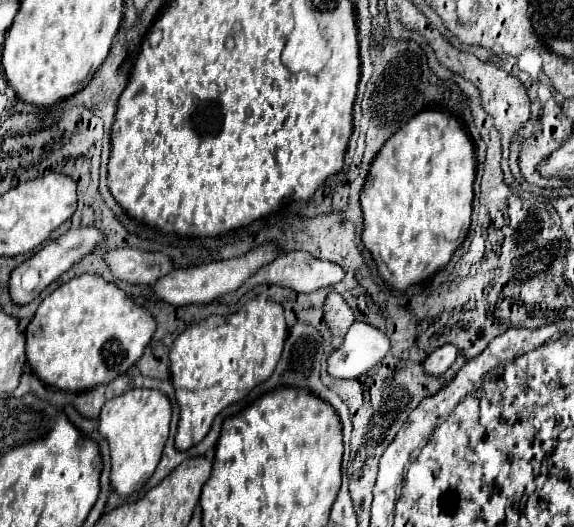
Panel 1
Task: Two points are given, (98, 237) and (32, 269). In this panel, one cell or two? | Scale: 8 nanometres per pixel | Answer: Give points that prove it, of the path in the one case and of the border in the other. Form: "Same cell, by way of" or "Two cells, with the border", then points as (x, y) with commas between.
Same cell, by way of (55, 263)

